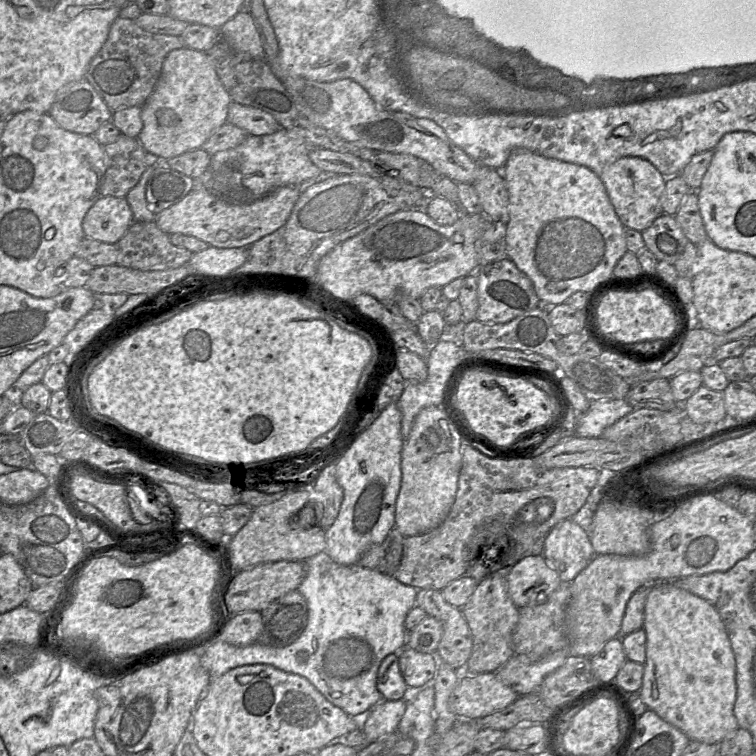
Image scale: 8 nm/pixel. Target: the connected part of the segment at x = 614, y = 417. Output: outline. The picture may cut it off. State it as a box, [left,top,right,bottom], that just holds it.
[575,399,632,438]

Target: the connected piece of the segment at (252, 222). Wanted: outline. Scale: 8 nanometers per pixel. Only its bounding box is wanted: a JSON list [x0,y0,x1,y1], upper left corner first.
[156,186,301,248]

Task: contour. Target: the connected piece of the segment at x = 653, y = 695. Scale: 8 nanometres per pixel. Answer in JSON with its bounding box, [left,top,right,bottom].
[639,581,739,745]

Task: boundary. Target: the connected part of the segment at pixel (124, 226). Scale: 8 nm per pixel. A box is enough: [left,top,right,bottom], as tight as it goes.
[84,196,134,244]

